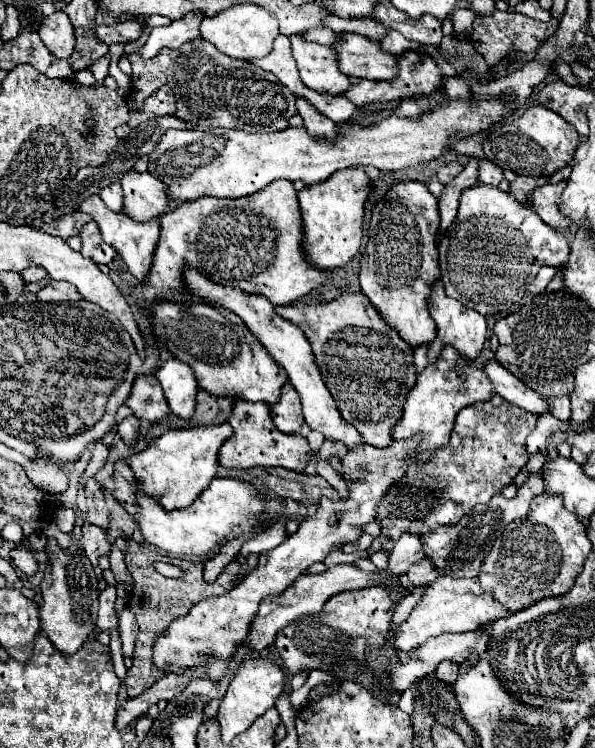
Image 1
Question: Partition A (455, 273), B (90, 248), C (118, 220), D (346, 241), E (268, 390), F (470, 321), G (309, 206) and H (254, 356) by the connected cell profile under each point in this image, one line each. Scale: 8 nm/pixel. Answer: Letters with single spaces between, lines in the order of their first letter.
A
B
C
D G
E H
F

